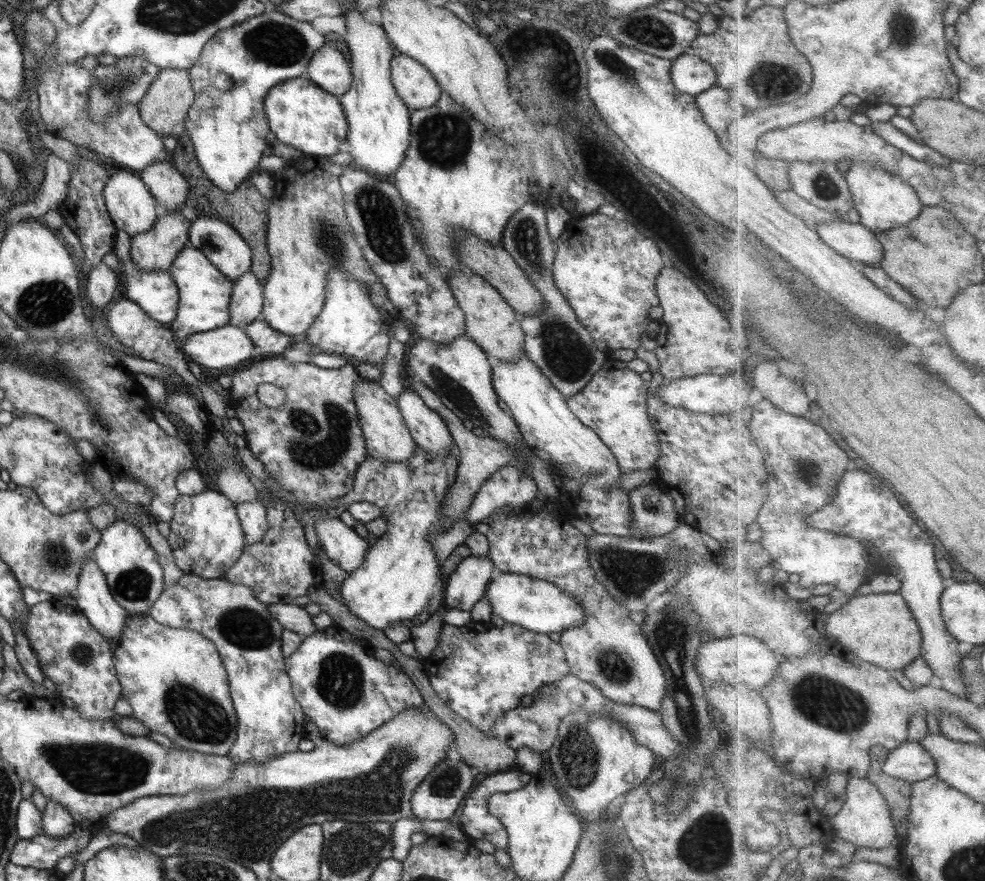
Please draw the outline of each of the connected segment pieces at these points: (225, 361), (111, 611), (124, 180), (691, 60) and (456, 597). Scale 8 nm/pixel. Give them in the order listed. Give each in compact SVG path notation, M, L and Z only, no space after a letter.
M229 324L217 330L192 334L179 346L189 362L206 368L234 366L260 353L245 330Z
M92 556L82 561L82 571L78 577L77 607L90 621L102 637L113 645L118 642L129 612L114 600L106 575Z
M126 168L117 169L110 174L103 190L103 198L114 227L126 232L131 238L136 234L146 233L158 219L154 211L154 196L152 196L140 176Z
M682 53L672 61L671 79L683 93L698 96L717 84L716 71L696 55Z
M470 555L446 577L444 602L446 608L471 611L484 598L486 586L496 573L489 556Z

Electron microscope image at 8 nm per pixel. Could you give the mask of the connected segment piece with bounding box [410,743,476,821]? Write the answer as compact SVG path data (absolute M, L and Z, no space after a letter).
M450 744L446 757L438 762L438 765L426 775L426 779L412 793L410 797L412 813L418 820L449 821L462 804L464 796L476 784L475 775L476 771L462 760L455 744Z

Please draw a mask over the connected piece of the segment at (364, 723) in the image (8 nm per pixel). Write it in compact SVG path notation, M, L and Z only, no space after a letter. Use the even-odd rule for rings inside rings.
M333 625L303 637L300 646L290 656L285 657L285 671L291 680L294 697L303 709L303 714L310 717L310 721L318 726L319 732L325 740L338 746L348 745L367 736L379 726L384 726L403 711L427 710L428 707L412 680L402 669L377 659L372 654L375 651L370 642L365 645L347 630ZM335 632L340 634L342 641L335 638Z

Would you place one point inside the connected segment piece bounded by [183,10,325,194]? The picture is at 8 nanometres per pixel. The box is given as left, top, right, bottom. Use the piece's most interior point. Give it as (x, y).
(228, 127)

